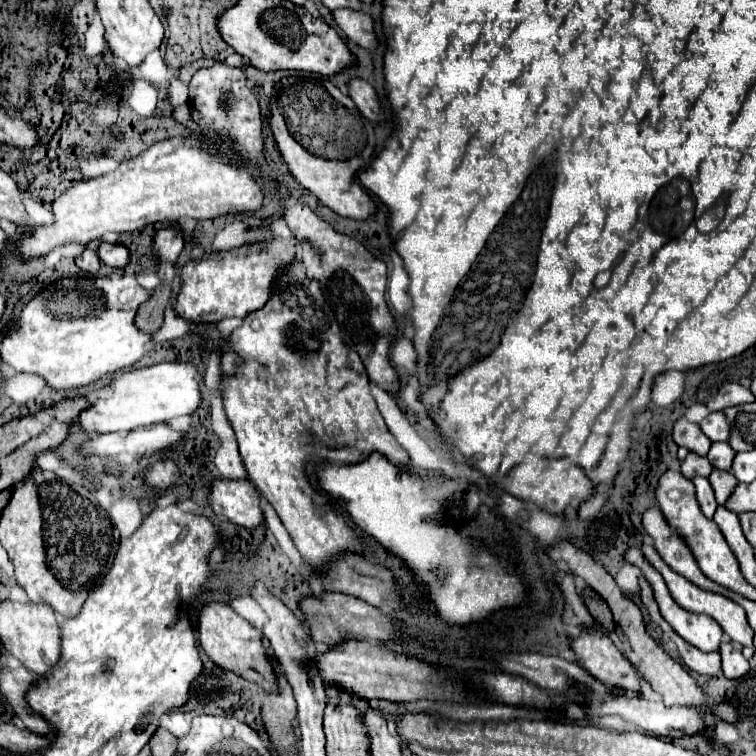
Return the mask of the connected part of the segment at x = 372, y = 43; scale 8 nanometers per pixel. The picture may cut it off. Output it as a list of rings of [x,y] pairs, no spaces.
[[[348,8],[334,12],[336,24],[346,32],[346,36],[362,48],[376,48],[378,38],[374,32],[374,22],[366,12],[354,12]]]

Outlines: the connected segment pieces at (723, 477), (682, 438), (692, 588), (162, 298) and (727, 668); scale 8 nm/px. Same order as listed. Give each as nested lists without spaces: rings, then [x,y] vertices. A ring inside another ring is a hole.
[[[716,468],[712,470],[712,474],[708,476],[708,480],[710,480],[710,484],[712,484],[714,492],[716,492],[716,500],[718,500],[718,504],[724,504],[724,502],[728,500],[728,496],[732,494],[732,490],[736,488],[736,484],[738,484],[738,480],[732,478],[730,472],[716,470]]]
[[[680,418],[674,424],[672,438],[678,446],[684,446],[690,452],[696,452],[700,456],[706,456],[706,452],[710,450],[710,444],[712,444],[710,438],[700,430],[700,426],[694,422],[688,422],[686,418]]]
[[[646,536],[644,542],[642,542],[642,548],[640,548],[640,550],[642,550],[644,558],[648,558],[648,562],[652,562],[652,566],[656,566],[656,570],[662,574],[662,578],[666,580],[668,590],[670,590],[670,594],[672,594],[672,598],[676,600],[678,606],[682,606],[682,608],[688,610],[688,612],[700,612],[700,614],[708,614],[708,616],[712,616],[712,618],[720,624],[720,628],[730,636],[730,640],[732,640],[734,644],[740,644],[740,646],[752,646],[754,630],[748,626],[748,620],[746,620],[746,614],[744,614],[744,608],[742,608],[742,606],[738,606],[736,602],[728,600],[726,596],[720,596],[720,594],[706,592],[706,590],[698,588],[696,584],[688,582],[684,576],[680,576],[680,574],[676,574],[672,568],[668,568],[668,566],[662,562],[660,554],[656,554],[656,548],[654,548],[654,544],[652,544],[652,538]]]
[[[162,286],[158,290],[154,290],[152,298],[148,302],[144,302],[144,306],[140,306],[138,310],[138,318],[136,324],[144,330],[144,332],[154,332],[160,328],[162,324],[162,316],[164,316],[164,308],[168,304],[168,286]]]
[[[724,642],[720,646],[722,654],[722,672],[726,678],[740,678],[748,672],[748,660],[742,656],[738,648],[732,646],[732,642]]]

